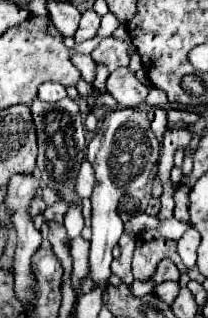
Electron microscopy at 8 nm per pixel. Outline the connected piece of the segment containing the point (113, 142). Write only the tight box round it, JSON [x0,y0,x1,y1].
[87,109,159,287]

